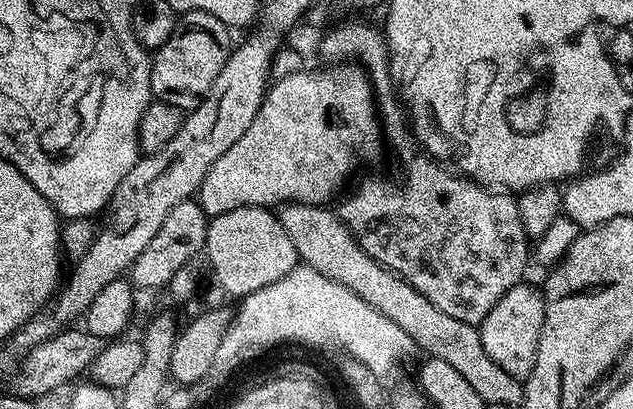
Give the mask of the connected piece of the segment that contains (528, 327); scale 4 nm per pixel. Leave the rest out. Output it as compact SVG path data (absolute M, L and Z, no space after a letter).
M520 284L509 288L509 292L505 292L505 296L493 304L493 312L489 312L489 316L485 316L479 325L481 344L485 344L489 360L493 360L493 364L498 364L500 368L505 368L509 376L526 380L533 368L544 320L545 295L538 285Z

